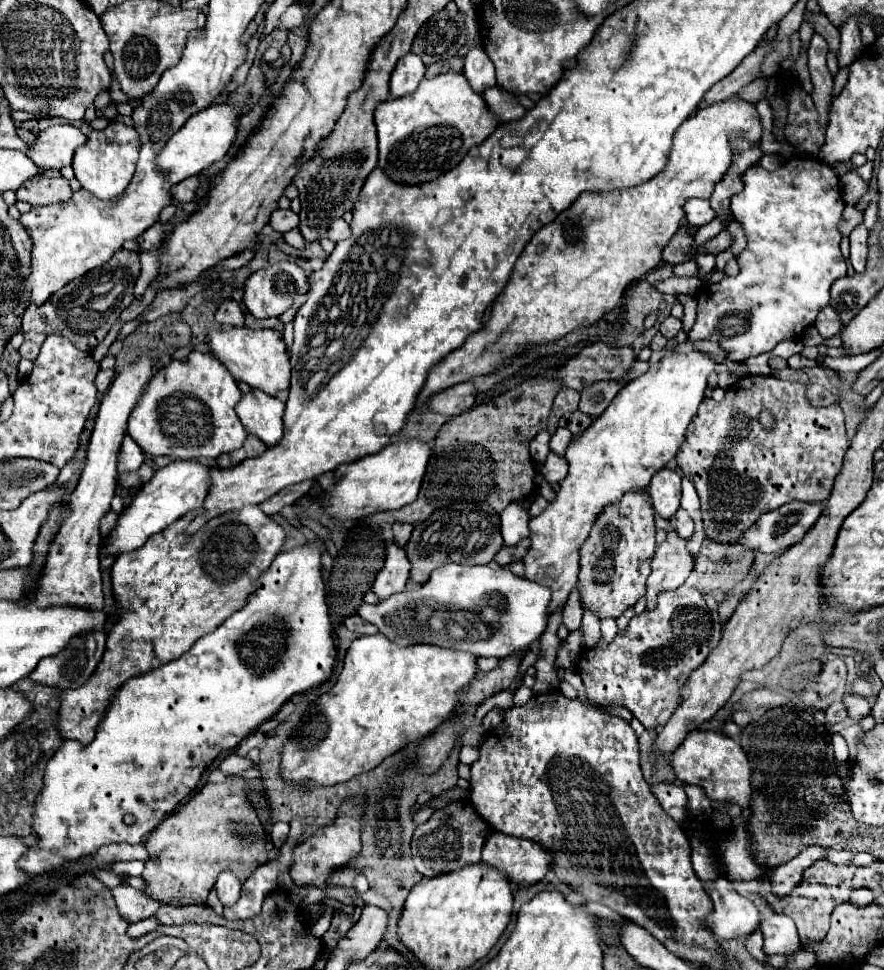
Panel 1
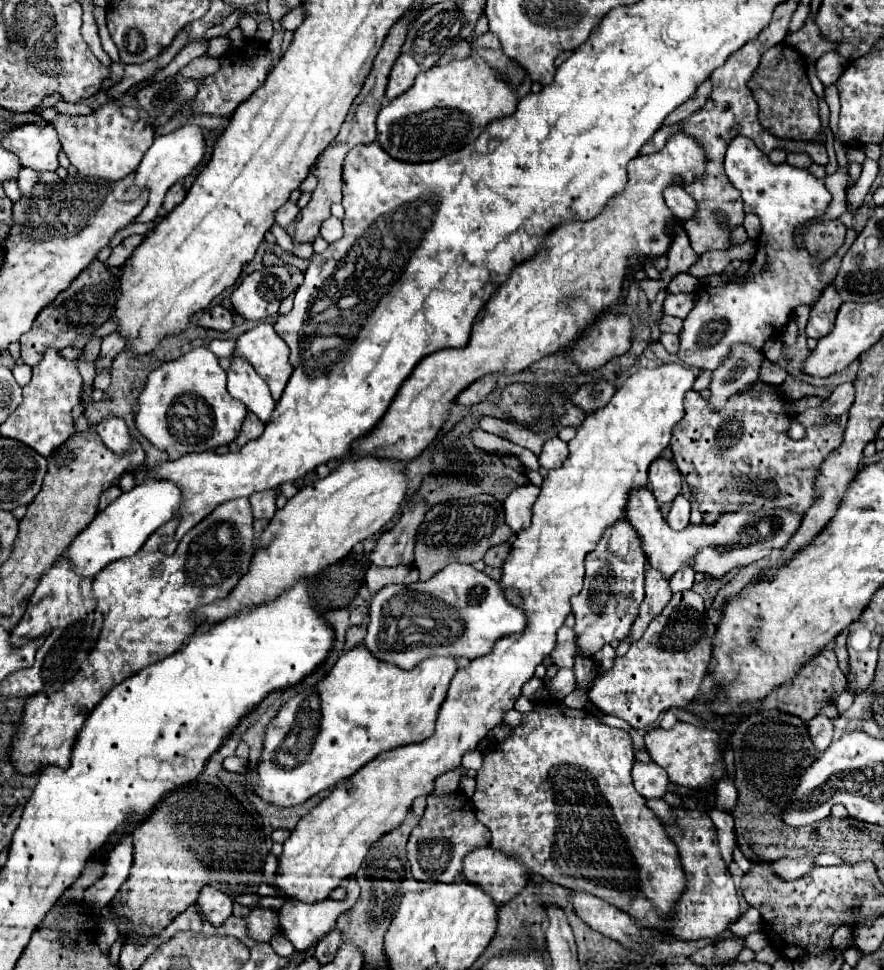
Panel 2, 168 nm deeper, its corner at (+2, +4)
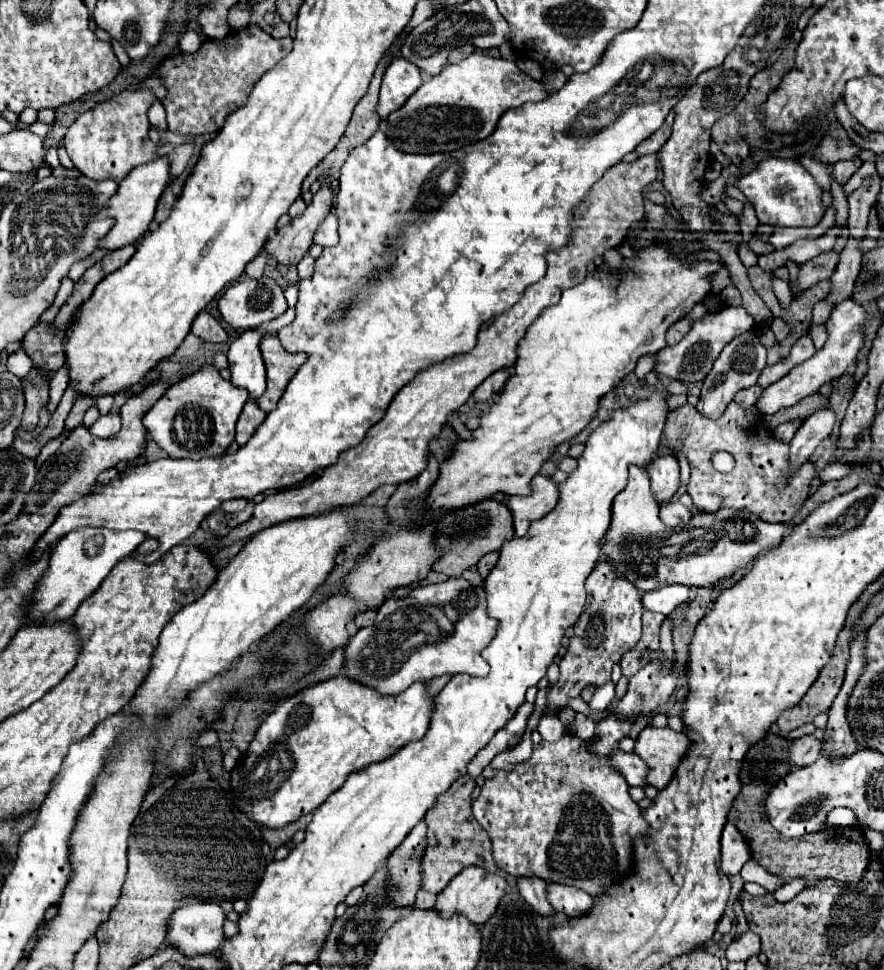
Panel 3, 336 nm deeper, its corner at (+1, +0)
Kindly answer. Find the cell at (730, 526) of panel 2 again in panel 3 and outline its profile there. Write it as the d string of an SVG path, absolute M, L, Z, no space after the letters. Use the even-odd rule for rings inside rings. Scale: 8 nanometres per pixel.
M630 466L630 478L622 494L614 498L612 524L602 540L600 560L612 560L616 572L636 584L640 592L664 588L668 584L684 584L698 588L714 588L720 580L730 578L740 568L752 564L760 552L774 550L794 526L764 522L748 510L722 508L714 514L698 512L682 528L668 528L658 516L660 504L650 492L646 470Z

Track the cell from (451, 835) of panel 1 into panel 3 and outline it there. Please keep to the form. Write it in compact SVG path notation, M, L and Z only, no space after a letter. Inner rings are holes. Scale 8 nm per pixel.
M470 776L458 778L442 796L438 796L436 804L424 816L424 820L428 824L428 836L426 836L424 856L420 860L422 888L432 894L440 894L446 888L446 884L466 866L482 866L490 872L496 872L496 864L492 860L490 838L472 816L470 794L472 794L474 786L476 784Z

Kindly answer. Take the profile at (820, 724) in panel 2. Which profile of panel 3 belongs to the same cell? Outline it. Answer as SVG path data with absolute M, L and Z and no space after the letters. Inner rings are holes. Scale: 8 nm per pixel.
M814 734L802 736L802 738L794 740L794 744L790 748L790 764L796 768L814 764L820 754L822 754L822 740L818 740Z

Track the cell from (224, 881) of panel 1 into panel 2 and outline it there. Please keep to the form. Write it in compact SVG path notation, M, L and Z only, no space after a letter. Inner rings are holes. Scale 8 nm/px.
M211 886L201 888L195 906L197 906L197 912L201 914L201 918L213 926L221 926L231 916L231 910L233 910L231 898Z

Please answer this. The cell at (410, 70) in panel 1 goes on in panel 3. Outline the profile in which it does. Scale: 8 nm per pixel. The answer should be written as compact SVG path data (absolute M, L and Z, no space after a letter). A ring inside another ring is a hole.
M394 58L380 86L380 102L378 102L380 118L386 118L390 112L400 108L408 100L408 96L418 90L420 84L422 76L418 66L410 64L404 58Z

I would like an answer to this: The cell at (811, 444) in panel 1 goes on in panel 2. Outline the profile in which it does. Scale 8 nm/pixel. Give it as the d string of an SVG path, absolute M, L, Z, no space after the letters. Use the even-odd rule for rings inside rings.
M689 390L683 400L685 416L673 428L671 450L673 460L699 500L699 510L703 514L705 524L713 524L723 512L749 508L787 508L795 514L803 514L815 502L815 474L823 460L841 444L843 430L839 428L839 420L825 422L821 408L811 408L799 414L795 420L803 424L805 436L801 440L791 440L787 436L791 428L791 418L785 414L785 402L777 398L773 392L769 394L755 394L751 390L739 392L731 396L721 412L713 412L707 400L701 398L699 392Z

